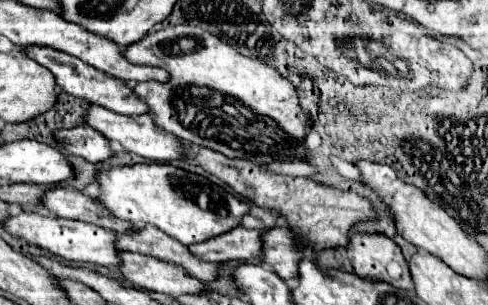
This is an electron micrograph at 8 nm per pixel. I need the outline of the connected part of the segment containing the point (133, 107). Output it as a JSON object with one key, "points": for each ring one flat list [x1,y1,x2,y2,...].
{"points":[[28,47,24,51,28,53,28,57,38,61,40,65,44,65,54,75,56,85,64,93,68,93,72,97,78,97,78,99,86,99,94,105,106,107,106,109,110,109,114,113,120,113,120,115,144,115,144,113,148,113,148,105,144,105,144,101,140,101,140,97,136,97,132,87,128,87,122,79,110,77,110,75,86,65,84,61,80,61,80,59,68,55,68,53,50,49,50,47]]}

